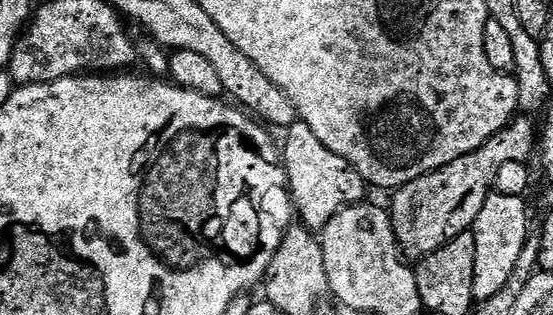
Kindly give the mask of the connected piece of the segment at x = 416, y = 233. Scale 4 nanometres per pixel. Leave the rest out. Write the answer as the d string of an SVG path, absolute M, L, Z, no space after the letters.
M526 117L513 120L478 150L456 158L440 170L416 178L393 194L396 196L392 199L390 210L392 231L405 260L421 261L427 258L475 224L478 213L482 213L482 205L486 205L488 196L493 192L502 166L531 160L536 143L531 123Z

